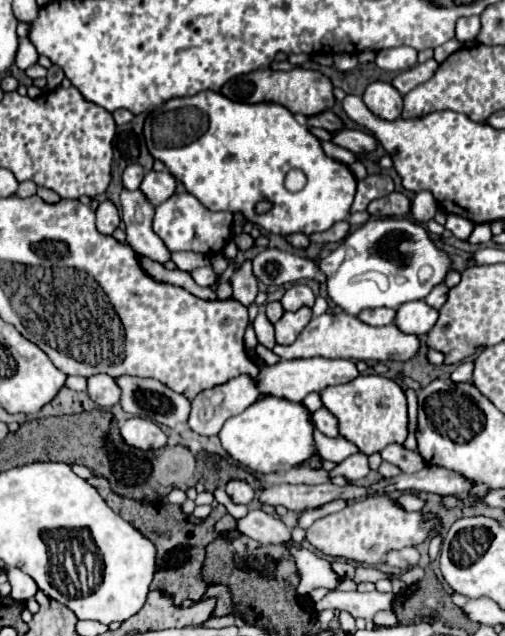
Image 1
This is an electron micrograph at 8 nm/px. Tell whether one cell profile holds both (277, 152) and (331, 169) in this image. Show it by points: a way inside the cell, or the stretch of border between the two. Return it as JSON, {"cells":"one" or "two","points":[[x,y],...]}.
{"cells":"one","points":[[284,151],[308,165]]}

